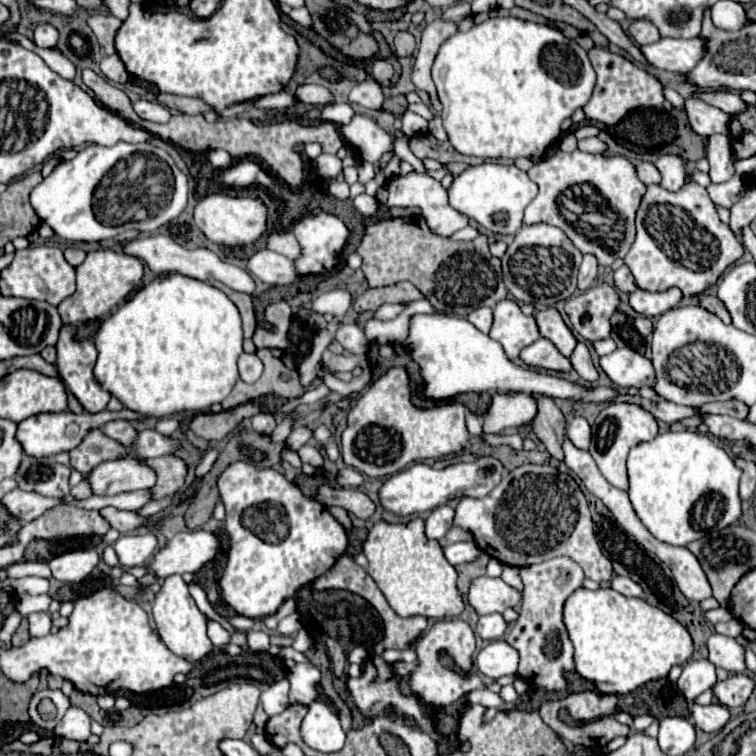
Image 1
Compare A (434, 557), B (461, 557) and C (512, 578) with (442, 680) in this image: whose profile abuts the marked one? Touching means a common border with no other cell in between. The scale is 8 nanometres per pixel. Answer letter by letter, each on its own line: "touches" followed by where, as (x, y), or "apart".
A: touches (445, 618)
B: apart
C: apart

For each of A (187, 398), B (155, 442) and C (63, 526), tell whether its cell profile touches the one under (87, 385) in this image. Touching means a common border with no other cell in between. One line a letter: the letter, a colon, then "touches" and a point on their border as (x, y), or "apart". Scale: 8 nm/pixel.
A: touches (94, 368)
B: apart
C: apart

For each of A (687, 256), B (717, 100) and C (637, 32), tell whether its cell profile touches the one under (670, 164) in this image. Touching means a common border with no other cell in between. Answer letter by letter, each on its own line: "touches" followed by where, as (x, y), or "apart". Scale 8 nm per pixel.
A: touches (671, 191)
B: apart
C: apart

